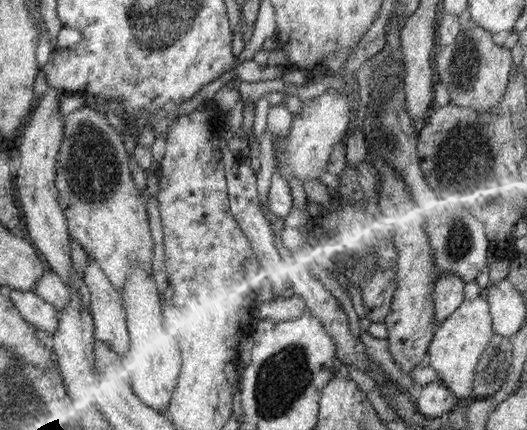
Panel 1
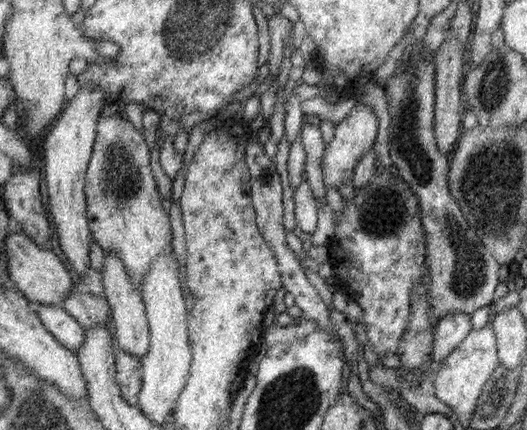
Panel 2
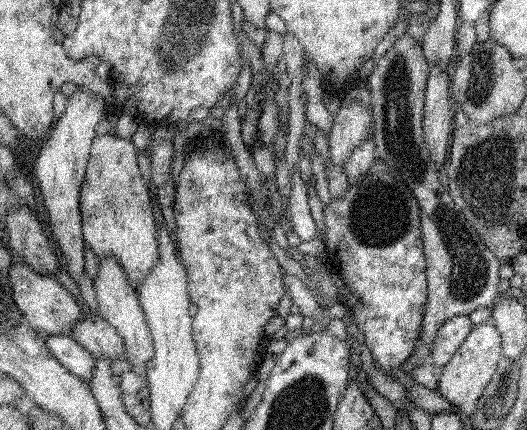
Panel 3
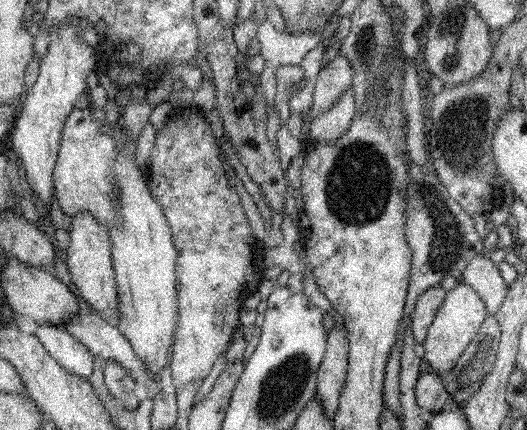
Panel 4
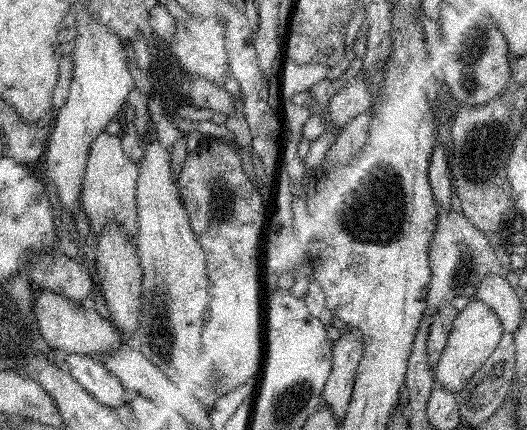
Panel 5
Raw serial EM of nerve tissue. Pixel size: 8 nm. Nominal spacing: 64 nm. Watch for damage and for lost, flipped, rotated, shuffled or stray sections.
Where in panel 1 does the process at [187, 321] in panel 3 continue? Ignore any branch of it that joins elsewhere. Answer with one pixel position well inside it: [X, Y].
[158, 356]

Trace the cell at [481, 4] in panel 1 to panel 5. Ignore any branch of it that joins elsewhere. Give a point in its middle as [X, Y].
[523, 8]

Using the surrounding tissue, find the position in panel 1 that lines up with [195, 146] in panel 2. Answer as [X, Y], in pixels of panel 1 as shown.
[167, 131]

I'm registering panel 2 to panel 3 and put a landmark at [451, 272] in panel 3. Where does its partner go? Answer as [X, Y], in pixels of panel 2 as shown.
[452, 271]

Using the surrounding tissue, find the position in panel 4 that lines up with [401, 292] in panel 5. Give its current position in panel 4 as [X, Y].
[387, 271]

